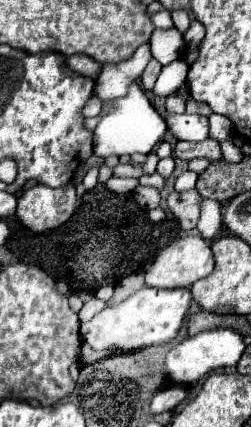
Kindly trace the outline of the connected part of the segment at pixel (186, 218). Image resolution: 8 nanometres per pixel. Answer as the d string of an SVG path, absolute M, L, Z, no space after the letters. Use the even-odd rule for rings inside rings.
M196 190L188 192L172 192L168 196L168 208L178 218L182 230L194 230L200 218L200 202L202 196Z

